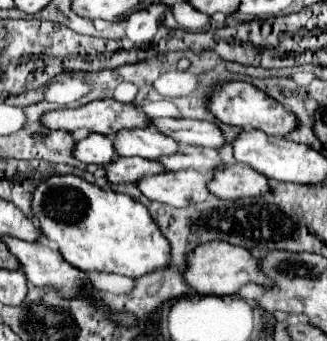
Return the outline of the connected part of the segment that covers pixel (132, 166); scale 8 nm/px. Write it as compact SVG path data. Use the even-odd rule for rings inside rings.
M117 158L113 164L107 164L107 180L111 184L131 182L137 184L143 178L163 174L167 168L163 168L155 160L141 160L141 158Z

